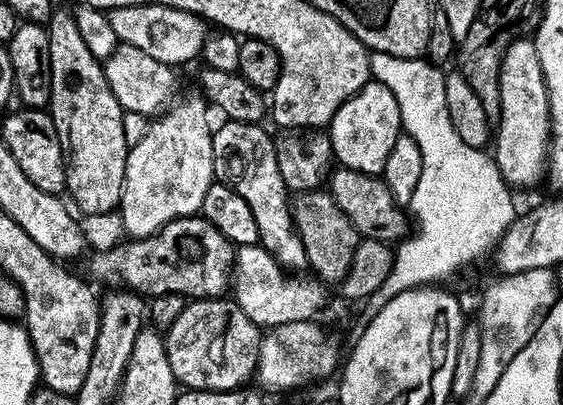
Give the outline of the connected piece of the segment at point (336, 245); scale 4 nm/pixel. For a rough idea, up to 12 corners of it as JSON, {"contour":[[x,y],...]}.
{"contour":[[325,189],[291,206],[308,270],[340,284],[359,242]]}

